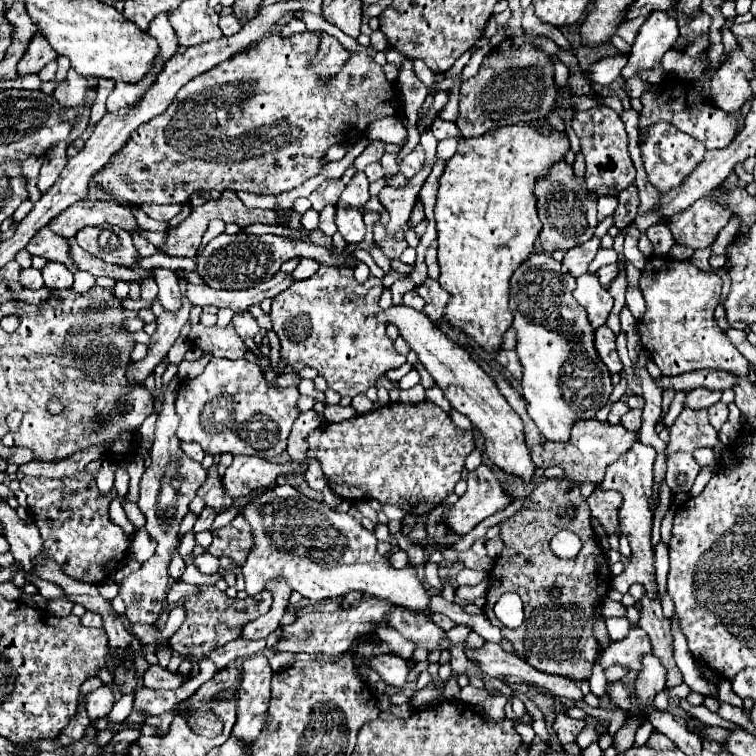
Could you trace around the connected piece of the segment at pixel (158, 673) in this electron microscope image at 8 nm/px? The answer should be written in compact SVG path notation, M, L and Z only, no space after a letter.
M152 665L148 667L148 671L144 673L144 687L148 689L178 689L184 681L188 681L188 677L180 675L178 671L168 671L168 669L162 669L160 665Z

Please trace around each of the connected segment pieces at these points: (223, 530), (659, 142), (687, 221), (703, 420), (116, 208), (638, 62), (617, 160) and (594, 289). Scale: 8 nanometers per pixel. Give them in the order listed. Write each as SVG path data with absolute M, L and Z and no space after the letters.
M238 515L230 525L212 529L214 541L208 547L208 553L214 557L230 557L238 567L244 565L254 541L250 537L250 525L244 523L244 517Z
M656 123L656 125L648 127L646 143L642 143L642 161L646 167L648 179L660 193L666 193L666 191L678 187L682 183L682 179L698 167L704 153L706 153L706 149L700 141L678 131L670 123Z
M720 187L710 191L710 195L706 195L704 199L698 199L686 211L678 213L678 217L672 217L670 231L678 245L704 249L714 243L720 229L732 217L728 205L718 205L718 201L714 201L714 193L718 191Z
M684 405L676 425L670 429L670 443L666 451L692 453L698 447L714 447L716 443L720 443L718 431L710 425L706 409L690 409Z
M84 199L76 201L68 209L64 209L54 221L50 221L50 229L58 233L64 239L76 237L78 229L84 227L94 227L94 225L114 225L120 229L126 229L128 233L140 231L140 225L136 223L136 217L132 211L124 205L116 203L106 203L106 201L94 201L94 199Z
M650 13L636 37L636 43L632 45L628 65L622 69L622 77L636 77L638 69L656 67L676 39L678 25L674 15Z
M592 107L588 111L578 111L572 129L576 131L580 139L580 149L586 159L586 185L588 191L596 195L614 195L618 197L620 191L624 191L636 177L630 153L628 153L628 137L624 123L620 121L618 113L610 107Z
M582 275L576 279L574 299L588 313L588 321L594 325L594 331L606 323L614 305L612 295L600 287L596 275Z

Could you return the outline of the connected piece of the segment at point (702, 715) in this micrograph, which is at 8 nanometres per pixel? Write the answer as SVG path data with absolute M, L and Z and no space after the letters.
M680 699L680 705L688 714L707 726L719 726L732 731L741 729L738 725L722 719L718 713L711 712L703 704L695 707L690 705L686 699Z

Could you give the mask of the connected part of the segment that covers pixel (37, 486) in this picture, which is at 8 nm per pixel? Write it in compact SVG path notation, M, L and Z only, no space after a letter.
M80 471L72 477L60 479L24 477L20 489L26 493L28 509L44 539L44 551L62 565L66 575L86 583L100 583L124 561L130 541L108 517L108 507L110 501L116 499L116 491L100 493L94 475Z

